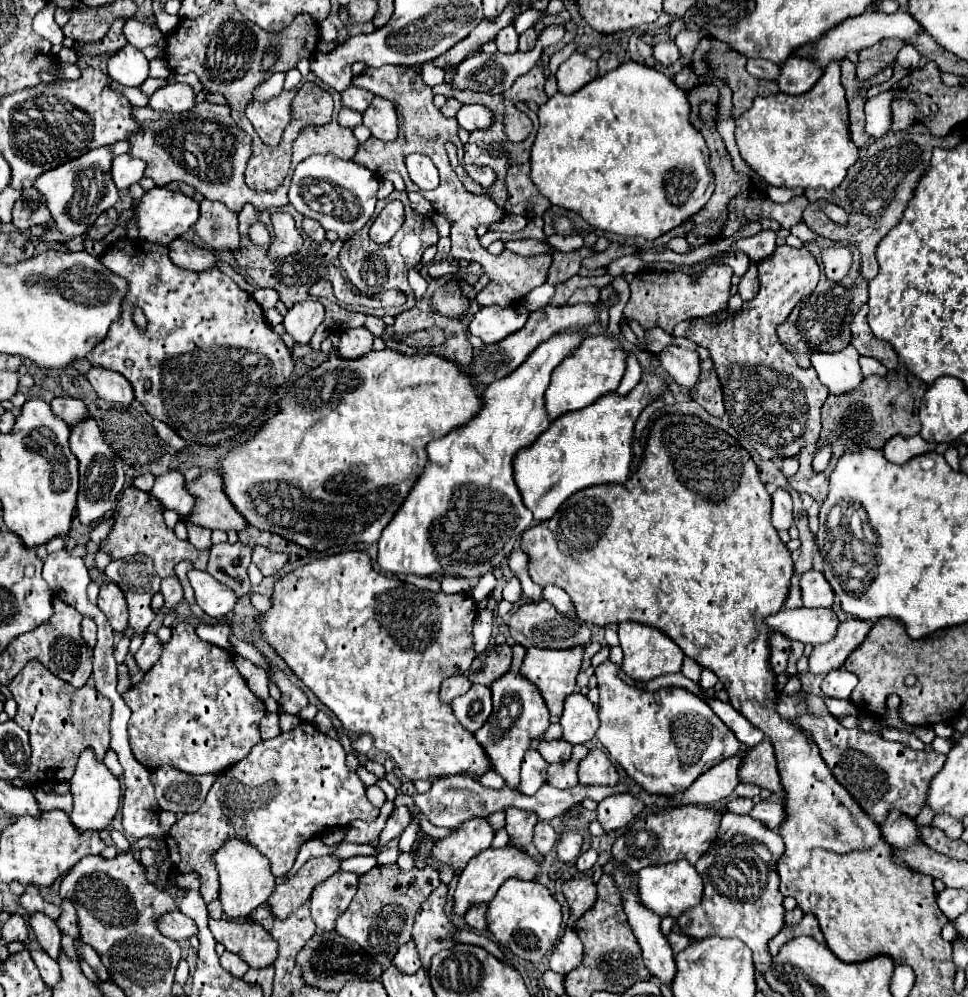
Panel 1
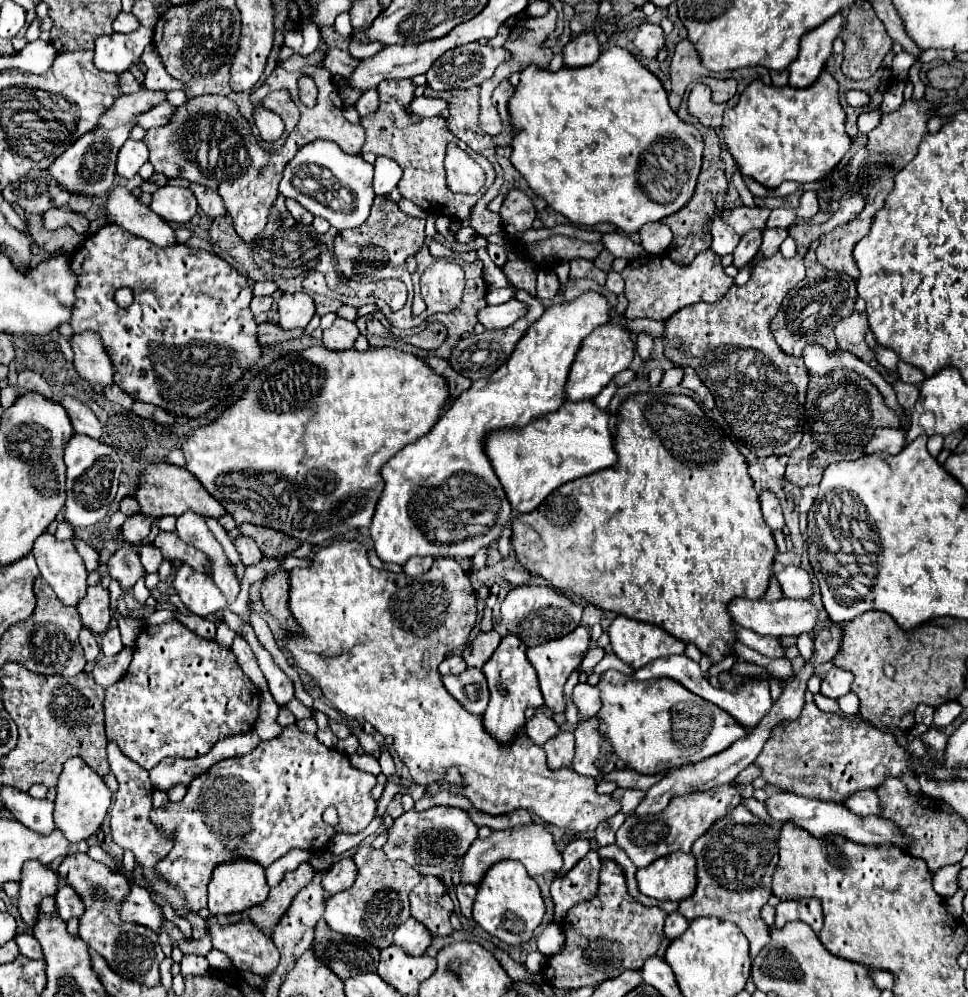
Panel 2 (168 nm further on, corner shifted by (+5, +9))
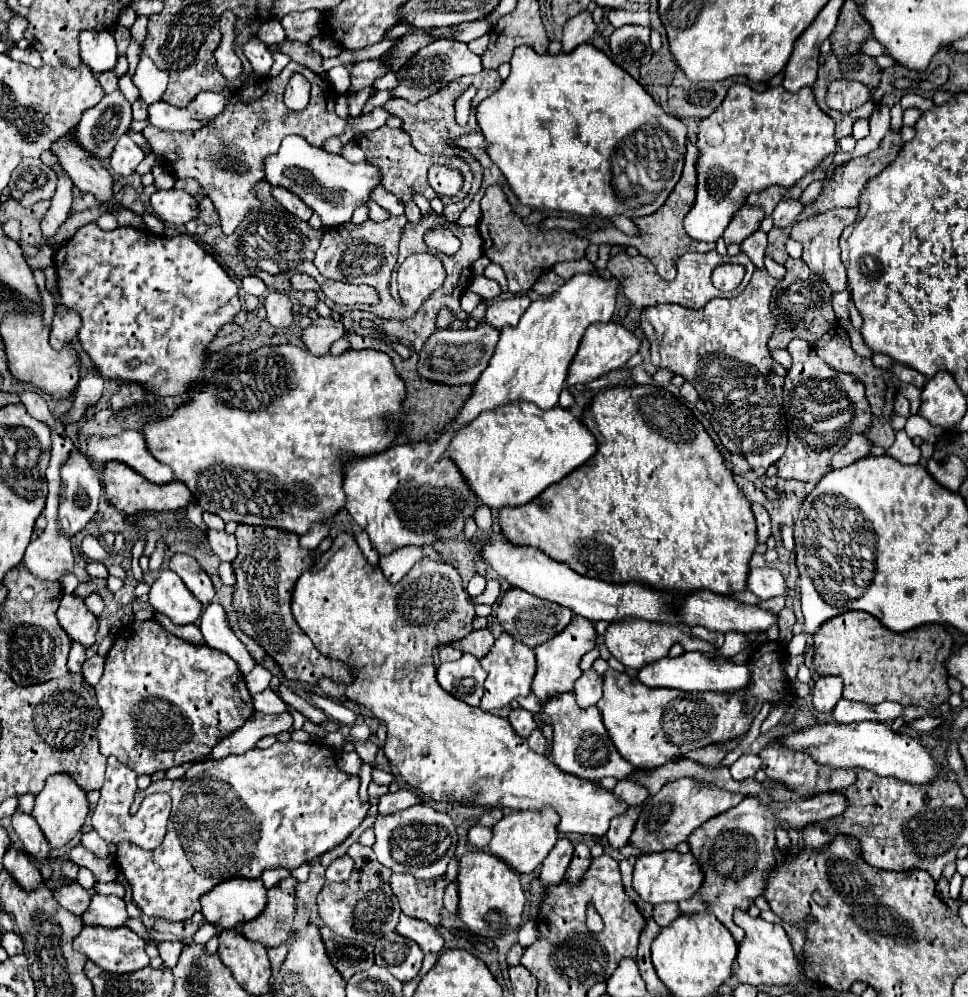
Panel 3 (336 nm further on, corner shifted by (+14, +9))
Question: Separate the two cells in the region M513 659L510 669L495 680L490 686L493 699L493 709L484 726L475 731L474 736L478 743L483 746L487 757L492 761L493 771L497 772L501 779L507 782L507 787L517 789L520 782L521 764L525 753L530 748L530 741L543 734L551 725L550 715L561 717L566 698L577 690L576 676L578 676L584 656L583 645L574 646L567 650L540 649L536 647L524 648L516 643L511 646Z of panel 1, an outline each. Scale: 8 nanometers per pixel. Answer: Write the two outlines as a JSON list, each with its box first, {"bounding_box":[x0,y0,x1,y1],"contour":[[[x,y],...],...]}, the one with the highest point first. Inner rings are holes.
[{"bounding_box":[474,643,551,789],"contour":[[[516,643],[511,646],[513,659],[510,669],[490,686],[493,709],[484,726],[475,731],[474,736],[483,746],[487,757],[492,761],[493,771],[507,782],[507,787],[517,789],[520,782],[521,764],[530,748],[530,741],[543,734],[551,725],[550,712],[544,703],[540,690],[520,672],[527,649]]]},{"bounding_box":[520,645,584,717],"contour":[[[583,645],[574,646],[574,648],[567,650],[527,648],[520,672],[523,678],[533,682],[540,690],[550,715],[561,717],[566,698],[577,690],[576,676],[578,676],[581,670],[582,656],[584,656]]]}]

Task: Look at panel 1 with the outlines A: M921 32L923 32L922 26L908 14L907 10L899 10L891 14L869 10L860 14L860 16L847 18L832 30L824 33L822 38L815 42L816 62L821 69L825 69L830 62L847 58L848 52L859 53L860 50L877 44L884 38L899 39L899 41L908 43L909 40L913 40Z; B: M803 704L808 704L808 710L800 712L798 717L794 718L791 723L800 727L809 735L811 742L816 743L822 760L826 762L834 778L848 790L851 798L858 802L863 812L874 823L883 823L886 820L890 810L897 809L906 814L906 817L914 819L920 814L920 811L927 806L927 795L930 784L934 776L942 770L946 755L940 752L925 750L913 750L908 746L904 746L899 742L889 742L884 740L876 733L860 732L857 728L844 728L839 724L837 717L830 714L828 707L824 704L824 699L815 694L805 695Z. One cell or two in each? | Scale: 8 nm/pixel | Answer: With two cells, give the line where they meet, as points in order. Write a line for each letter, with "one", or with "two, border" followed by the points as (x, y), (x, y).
A: one
B: one

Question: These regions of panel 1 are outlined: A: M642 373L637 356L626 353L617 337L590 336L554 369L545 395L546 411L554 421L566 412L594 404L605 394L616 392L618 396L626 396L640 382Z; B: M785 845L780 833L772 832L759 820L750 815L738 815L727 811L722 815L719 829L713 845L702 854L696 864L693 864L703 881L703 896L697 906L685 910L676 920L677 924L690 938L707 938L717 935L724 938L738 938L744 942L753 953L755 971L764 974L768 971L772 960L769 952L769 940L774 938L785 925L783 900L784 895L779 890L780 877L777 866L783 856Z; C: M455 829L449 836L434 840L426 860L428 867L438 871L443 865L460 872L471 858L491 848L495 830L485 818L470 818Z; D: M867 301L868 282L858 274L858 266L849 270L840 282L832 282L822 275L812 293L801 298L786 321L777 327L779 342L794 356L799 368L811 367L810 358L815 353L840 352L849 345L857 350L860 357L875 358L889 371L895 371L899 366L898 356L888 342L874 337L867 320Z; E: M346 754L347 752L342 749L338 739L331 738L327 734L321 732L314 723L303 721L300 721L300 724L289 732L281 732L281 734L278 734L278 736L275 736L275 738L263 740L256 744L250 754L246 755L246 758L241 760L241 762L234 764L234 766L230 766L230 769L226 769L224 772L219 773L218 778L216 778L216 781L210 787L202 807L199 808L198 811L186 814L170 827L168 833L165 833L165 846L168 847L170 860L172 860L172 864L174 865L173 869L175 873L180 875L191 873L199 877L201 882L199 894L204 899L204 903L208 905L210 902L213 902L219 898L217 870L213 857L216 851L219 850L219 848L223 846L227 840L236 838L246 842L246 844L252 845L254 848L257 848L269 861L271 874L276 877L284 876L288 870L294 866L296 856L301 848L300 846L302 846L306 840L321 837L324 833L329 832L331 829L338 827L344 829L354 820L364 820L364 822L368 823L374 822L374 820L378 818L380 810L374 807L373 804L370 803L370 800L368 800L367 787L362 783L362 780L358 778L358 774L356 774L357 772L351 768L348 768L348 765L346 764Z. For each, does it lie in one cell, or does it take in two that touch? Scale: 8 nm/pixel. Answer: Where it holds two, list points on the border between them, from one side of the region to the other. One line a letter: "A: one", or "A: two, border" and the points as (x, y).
A: two, border (628, 353), (625, 361), (625, 370), (616, 391)
B: one
C: one
D: two, border (866, 304), (851, 319), (849, 324), (849, 344)
E: one

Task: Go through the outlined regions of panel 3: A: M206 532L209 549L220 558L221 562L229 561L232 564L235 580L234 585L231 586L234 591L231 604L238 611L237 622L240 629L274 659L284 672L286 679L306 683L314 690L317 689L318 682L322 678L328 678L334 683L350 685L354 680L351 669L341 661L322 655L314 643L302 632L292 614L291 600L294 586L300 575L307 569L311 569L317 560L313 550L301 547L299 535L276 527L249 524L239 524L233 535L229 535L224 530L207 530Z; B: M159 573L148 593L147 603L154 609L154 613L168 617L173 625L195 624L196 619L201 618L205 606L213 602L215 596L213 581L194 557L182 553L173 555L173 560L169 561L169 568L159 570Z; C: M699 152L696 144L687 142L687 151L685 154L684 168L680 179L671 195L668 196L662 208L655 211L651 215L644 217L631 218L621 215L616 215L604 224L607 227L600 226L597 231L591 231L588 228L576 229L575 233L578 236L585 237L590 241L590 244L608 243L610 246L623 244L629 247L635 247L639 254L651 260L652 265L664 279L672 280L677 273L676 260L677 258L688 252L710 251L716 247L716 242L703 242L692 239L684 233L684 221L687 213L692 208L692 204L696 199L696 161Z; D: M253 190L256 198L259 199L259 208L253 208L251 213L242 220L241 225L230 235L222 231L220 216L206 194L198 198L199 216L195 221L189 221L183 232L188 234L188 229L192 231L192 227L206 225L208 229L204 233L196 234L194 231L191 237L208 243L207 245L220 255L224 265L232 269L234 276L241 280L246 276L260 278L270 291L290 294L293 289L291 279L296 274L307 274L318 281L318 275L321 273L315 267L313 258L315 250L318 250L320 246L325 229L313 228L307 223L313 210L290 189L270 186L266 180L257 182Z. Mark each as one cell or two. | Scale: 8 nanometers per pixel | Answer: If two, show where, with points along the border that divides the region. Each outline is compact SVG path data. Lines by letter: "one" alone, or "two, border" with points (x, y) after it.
A: two, border (234, 534), (237, 553), (230, 561)
B: two, border (168, 568), (176, 574), (187, 590), (204, 606)
C: two, border (633, 218), (632, 221), (636, 227), (636, 232), (631, 235), (608, 223)
D: two, border (271, 186), (271, 196), (298, 218), (306, 222)

